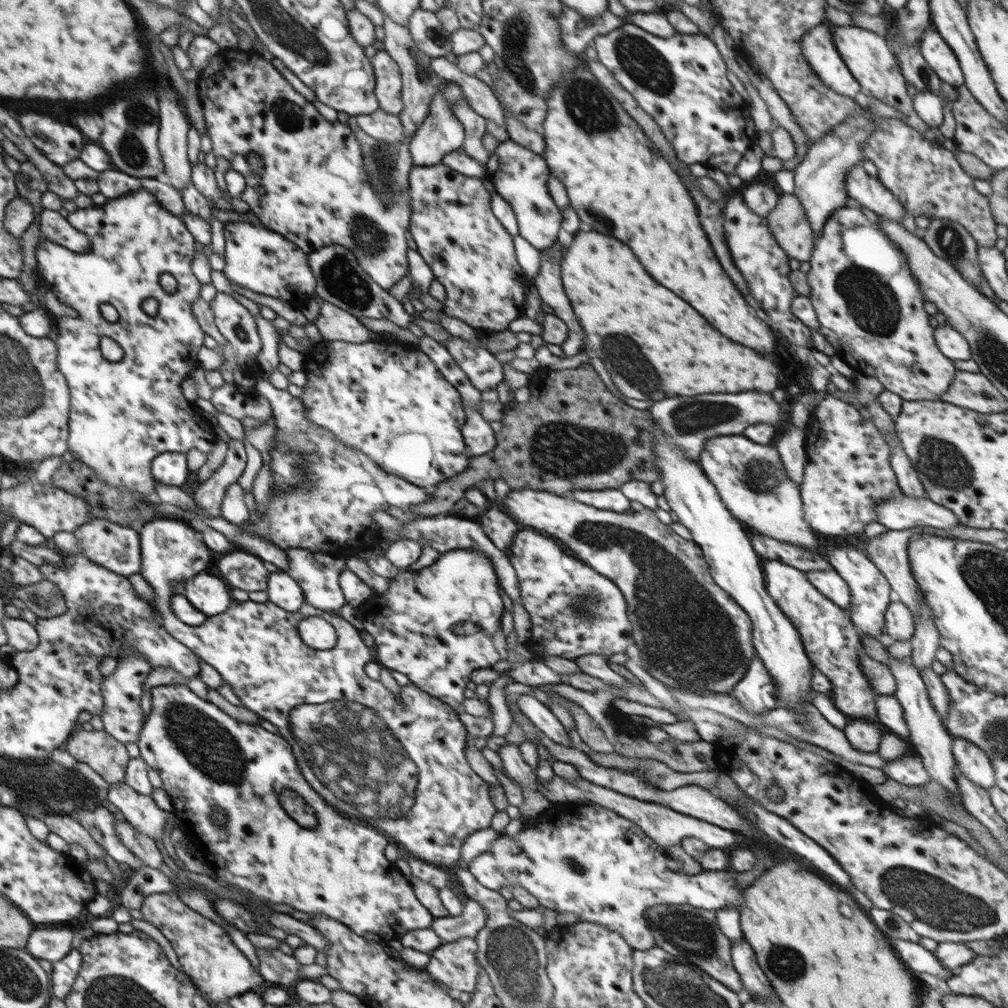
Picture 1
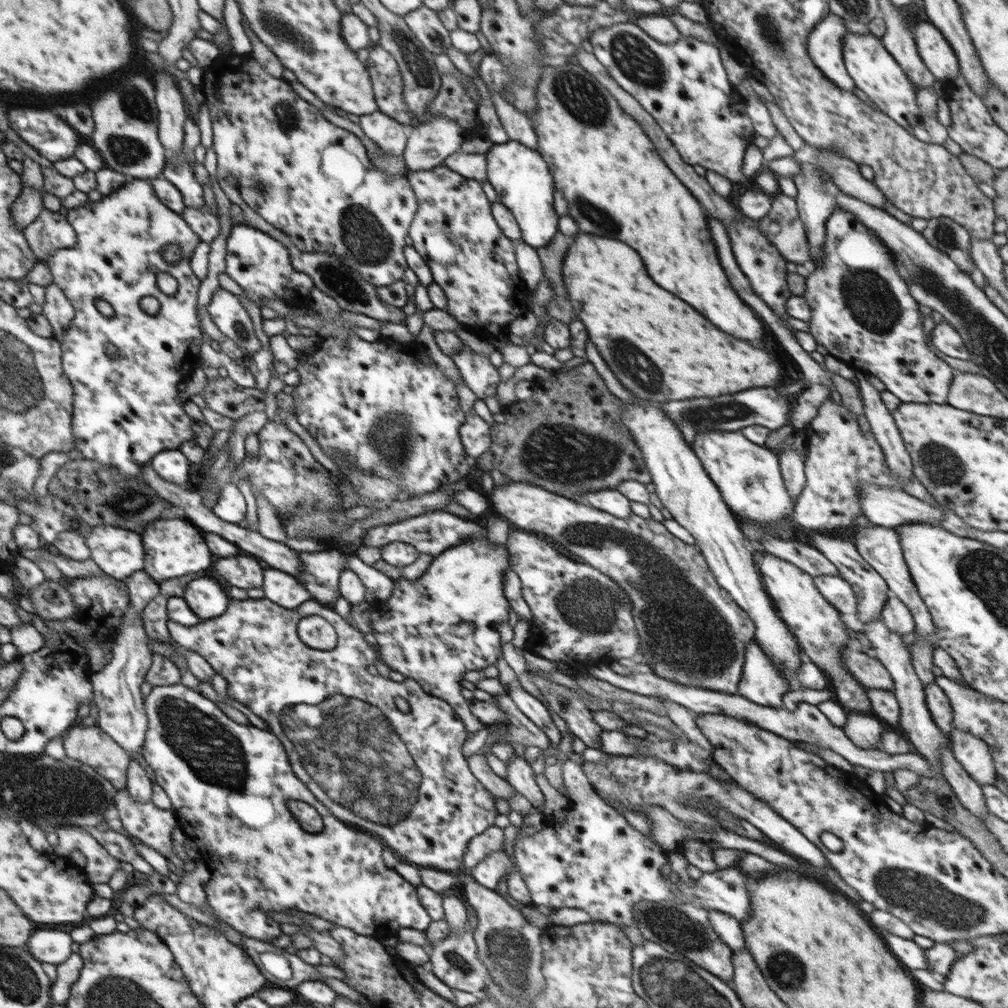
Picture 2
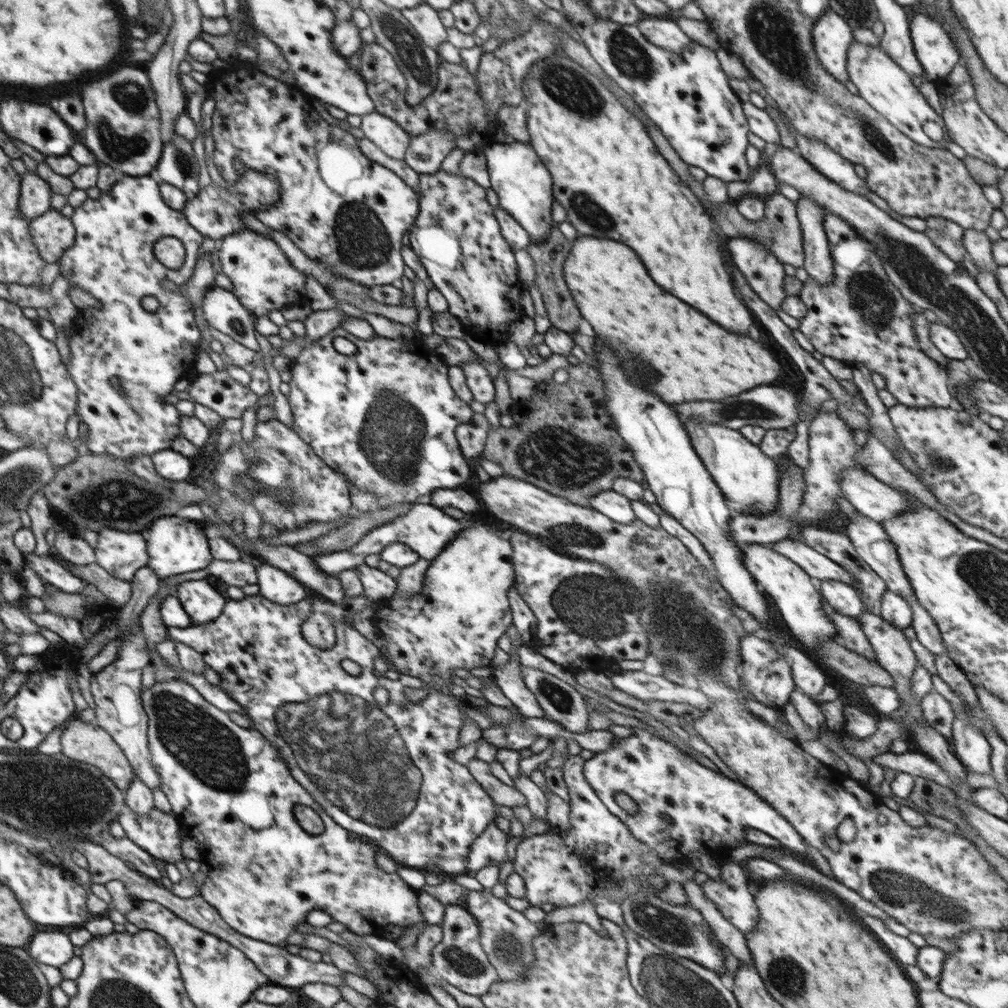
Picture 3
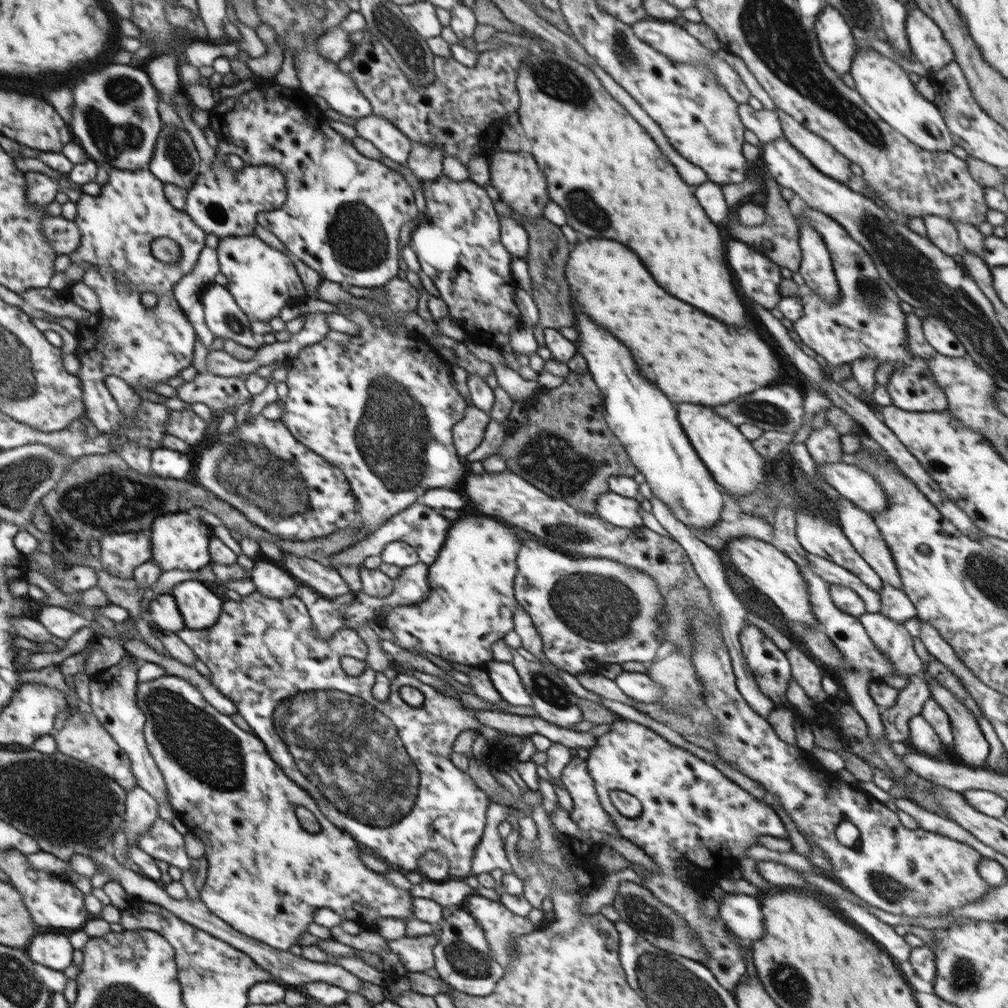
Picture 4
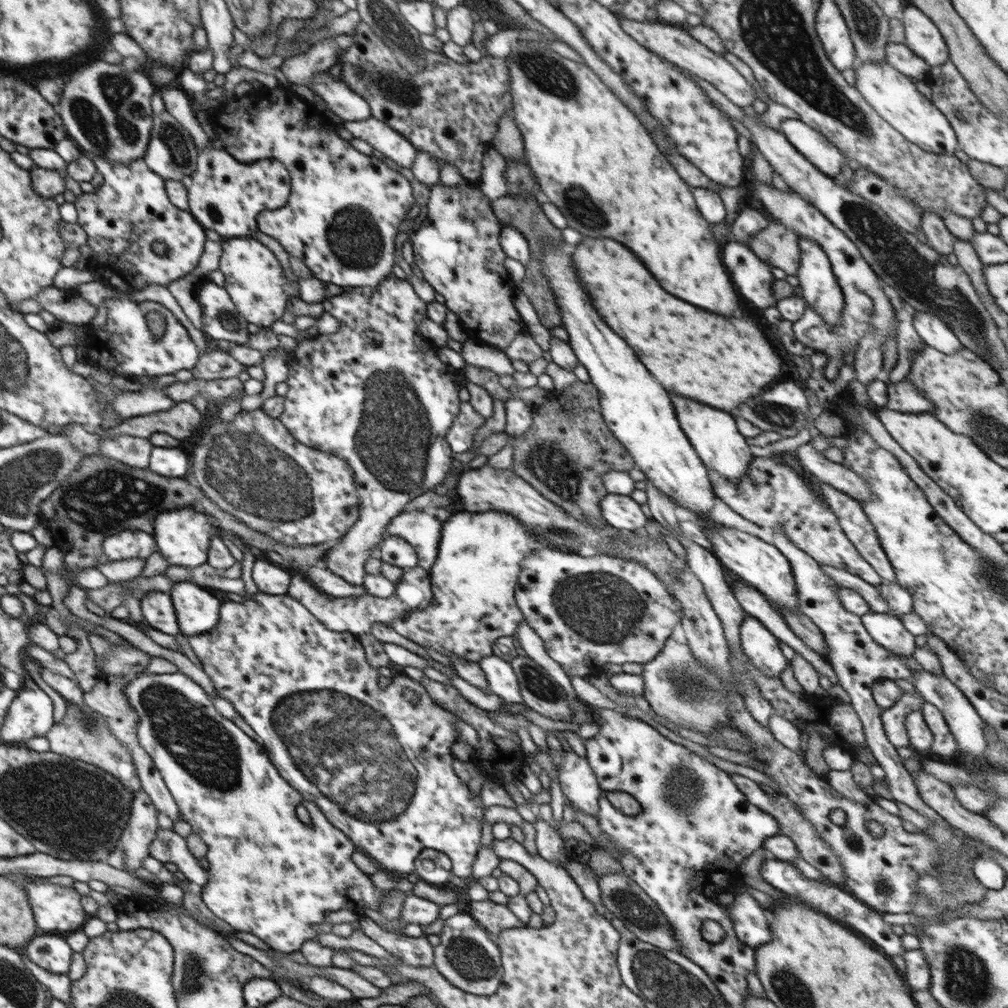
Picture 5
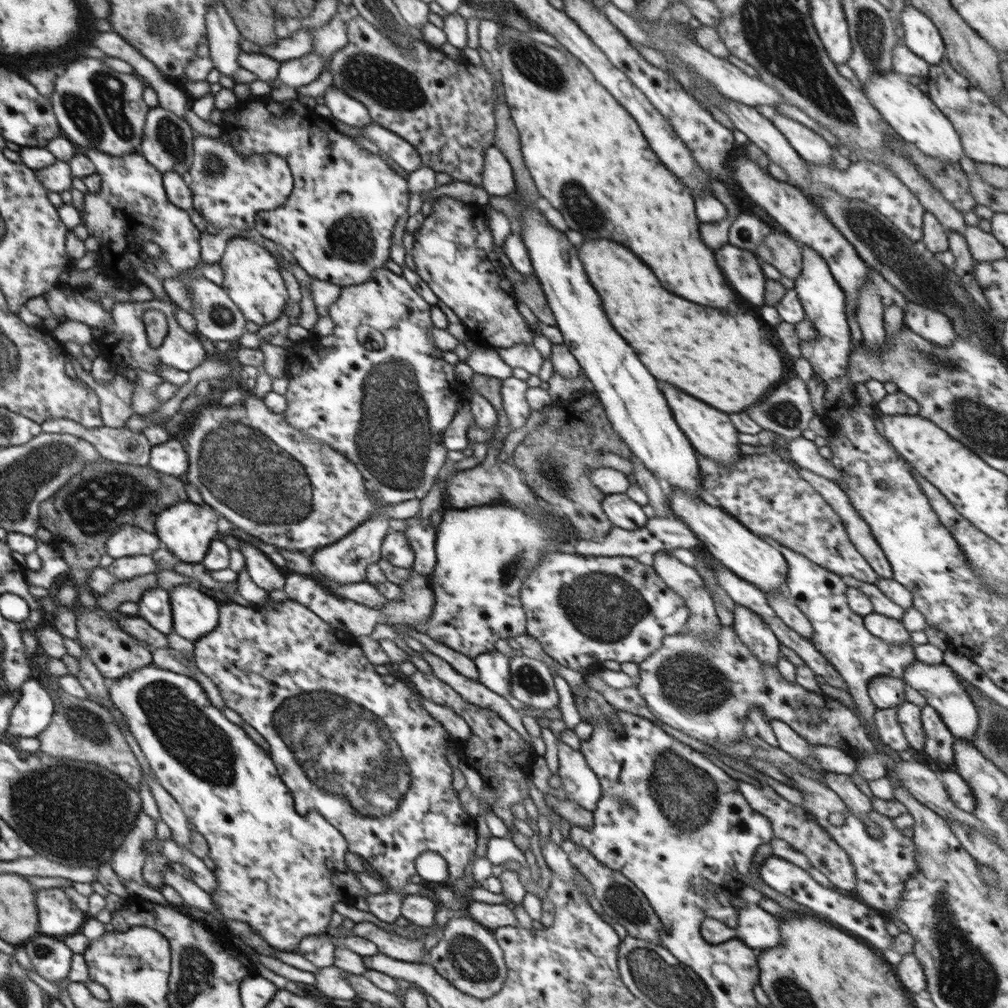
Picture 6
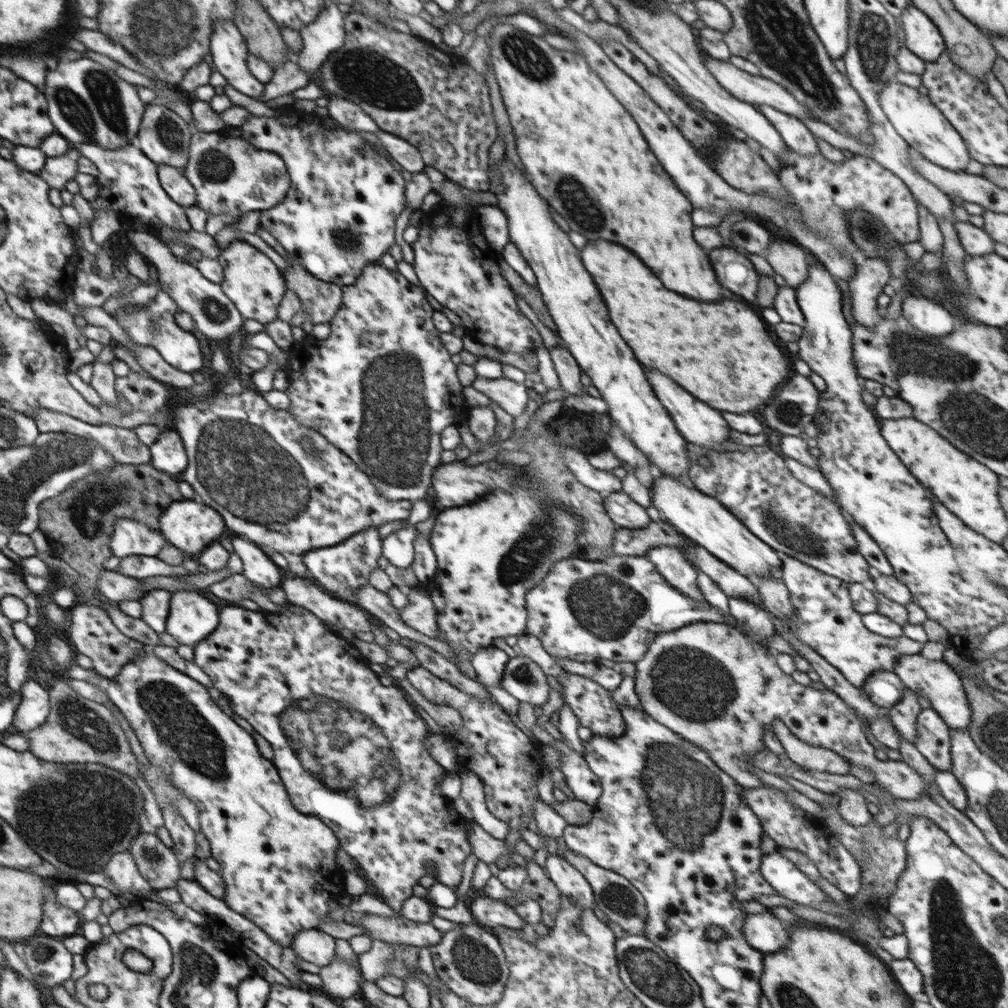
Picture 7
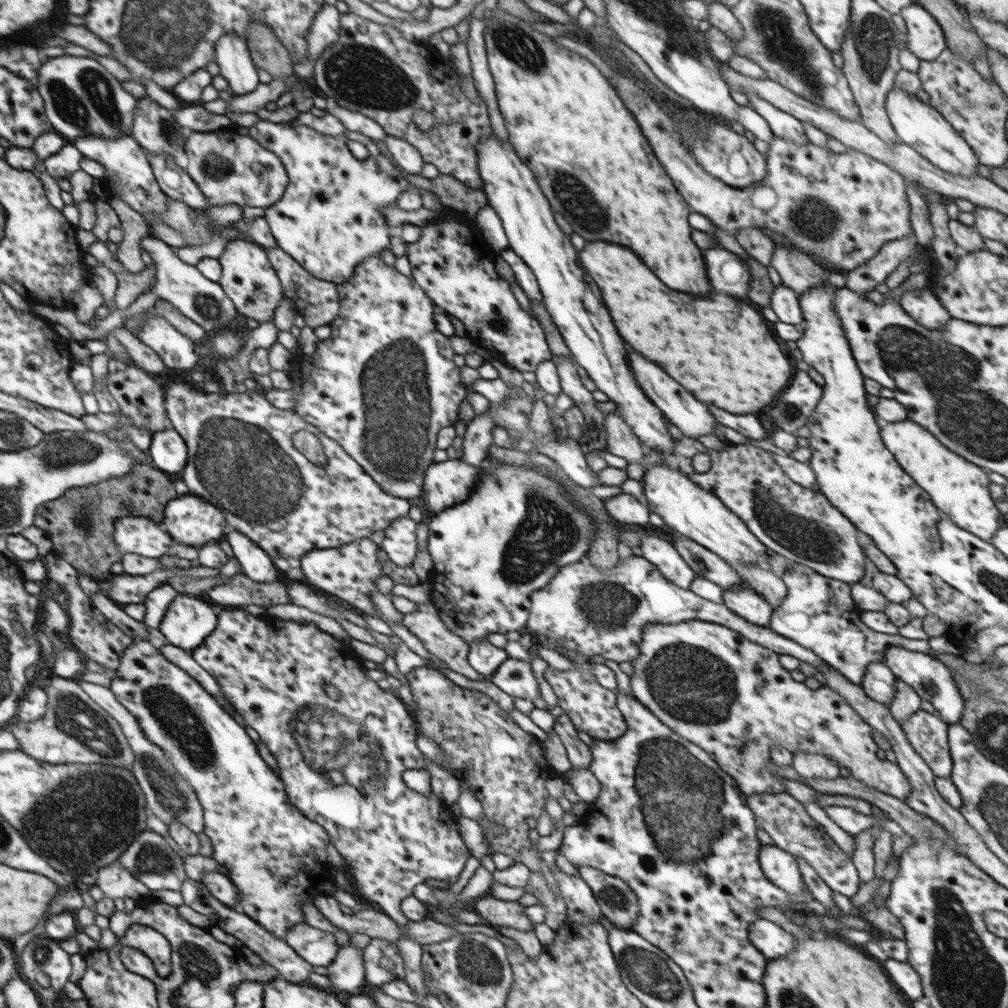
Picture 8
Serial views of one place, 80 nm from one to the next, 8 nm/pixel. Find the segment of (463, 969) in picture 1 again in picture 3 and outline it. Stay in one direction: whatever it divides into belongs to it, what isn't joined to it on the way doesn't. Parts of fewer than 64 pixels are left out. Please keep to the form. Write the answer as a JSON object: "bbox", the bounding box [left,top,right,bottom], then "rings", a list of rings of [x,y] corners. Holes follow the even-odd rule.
{"bbox":[431,902,499,996],"rings":[[[458,902],[445,906],[445,913],[441,923],[443,930],[443,939],[434,946],[431,952],[432,965],[436,972],[440,974],[442,981],[446,980],[448,984],[456,986],[458,990],[482,996],[488,992],[488,989],[499,980],[499,974],[484,952],[480,944],[480,928],[473,914],[467,909],[461,907]]]}

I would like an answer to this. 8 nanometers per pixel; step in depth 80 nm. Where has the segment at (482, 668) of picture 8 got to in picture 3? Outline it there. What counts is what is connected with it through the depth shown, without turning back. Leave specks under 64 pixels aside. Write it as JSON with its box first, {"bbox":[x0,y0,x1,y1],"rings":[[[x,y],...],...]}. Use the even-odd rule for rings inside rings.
{"bbox":[492,655,546,717],"rings":[[[514,655],[504,667],[492,666],[493,679],[506,698],[510,699],[524,717],[546,717],[534,693],[525,685],[518,672],[518,659]]]}

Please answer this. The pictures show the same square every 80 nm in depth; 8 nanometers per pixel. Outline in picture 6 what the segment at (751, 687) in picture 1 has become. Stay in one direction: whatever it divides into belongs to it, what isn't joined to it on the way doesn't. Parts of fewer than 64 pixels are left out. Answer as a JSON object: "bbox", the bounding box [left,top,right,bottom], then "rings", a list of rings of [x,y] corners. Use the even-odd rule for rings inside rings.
{"bbox":[733,603,783,664],"rings":[[[735,603],[733,628],[748,650],[764,664],[774,664],[783,656],[782,644],[762,617]]]}

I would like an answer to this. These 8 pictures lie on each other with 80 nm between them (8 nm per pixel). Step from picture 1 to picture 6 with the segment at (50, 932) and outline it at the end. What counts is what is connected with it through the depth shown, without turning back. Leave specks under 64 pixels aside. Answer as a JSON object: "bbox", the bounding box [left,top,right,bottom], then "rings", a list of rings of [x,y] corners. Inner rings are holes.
{"bbox":[24,936,72,982],"rings":[[[34,936],[24,947],[36,972],[47,981],[56,982],[69,975],[72,950],[61,938]]]}

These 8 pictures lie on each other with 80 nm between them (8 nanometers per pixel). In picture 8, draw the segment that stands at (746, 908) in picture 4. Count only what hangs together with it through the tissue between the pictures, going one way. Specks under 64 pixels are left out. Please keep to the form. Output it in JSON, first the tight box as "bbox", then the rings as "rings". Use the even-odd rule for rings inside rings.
{"bbox":[749,918,797,960],"rings":[[[758,918],[750,921],[749,941],[769,960],[786,956],[795,946],[797,939],[778,924]]]}

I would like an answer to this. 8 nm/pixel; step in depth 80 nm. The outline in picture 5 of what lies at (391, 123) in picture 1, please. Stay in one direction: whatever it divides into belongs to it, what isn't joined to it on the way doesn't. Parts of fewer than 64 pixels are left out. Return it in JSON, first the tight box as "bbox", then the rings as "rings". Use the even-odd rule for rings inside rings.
{"bbox":[344,116,417,168],"rings":[[[370,116],[363,121],[345,121],[344,126],[354,137],[365,140],[396,164],[411,168],[417,148],[385,122]]]}

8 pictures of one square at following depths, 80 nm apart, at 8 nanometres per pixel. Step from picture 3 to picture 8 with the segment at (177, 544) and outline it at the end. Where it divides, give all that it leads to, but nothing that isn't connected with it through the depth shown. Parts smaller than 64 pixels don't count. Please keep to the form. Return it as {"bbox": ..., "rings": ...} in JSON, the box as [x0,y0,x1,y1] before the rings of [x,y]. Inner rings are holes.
{"bbox":[161,494,229,548],"rings":[[[190,494],[167,502],[161,526],[175,542],[200,548],[222,538],[229,528],[224,515],[216,505]]]}

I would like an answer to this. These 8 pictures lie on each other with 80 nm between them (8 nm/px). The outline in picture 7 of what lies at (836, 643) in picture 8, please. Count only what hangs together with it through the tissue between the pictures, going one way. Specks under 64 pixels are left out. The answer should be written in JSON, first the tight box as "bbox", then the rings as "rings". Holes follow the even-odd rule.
{"bbox":[779,555,922,688],"rings":[[[780,555],[780,560],[783,562],[782,570],[779,571],[779,576],[788,588],[789,599],[795,608],[795,616],[791,618],[782,618],[782,622],[800,639],[808,644],[820,656],[824,657],[832,666],[835,666],[845,677],[850,684],[856,688],[863,688],[866,679],[877,670],[894,671],[897,660],[903,654],[919,654],[922,648],[922,643],[914,641],[904,635],[898,638],[888,638],[880,636],[875,632],[870,632],[864,626],[861,614],[853,607],[852,599],[849,595],[850,584],[839,580],[835,576],[826,575],[825,572],[820,572],[817,568],[804,564],[801,560],[791,557],[790,555]]]}

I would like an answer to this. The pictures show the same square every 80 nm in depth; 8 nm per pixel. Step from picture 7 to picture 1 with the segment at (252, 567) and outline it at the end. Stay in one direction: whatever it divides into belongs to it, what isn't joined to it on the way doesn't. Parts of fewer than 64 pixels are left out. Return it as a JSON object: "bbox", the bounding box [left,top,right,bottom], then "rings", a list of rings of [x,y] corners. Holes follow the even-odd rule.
{"bbox":[266,571,305,612],"rings":[[[284,571],[269,573],[266,592],[268,601],[288,612],[296,612],[305,603],[300,585]]]}

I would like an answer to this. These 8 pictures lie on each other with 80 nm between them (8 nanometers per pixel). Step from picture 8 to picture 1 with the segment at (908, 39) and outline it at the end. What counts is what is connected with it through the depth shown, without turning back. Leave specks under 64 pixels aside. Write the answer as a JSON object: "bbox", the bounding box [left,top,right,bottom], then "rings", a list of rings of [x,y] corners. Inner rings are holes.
{"bbox":[919,26,965,88],"rings":[[[933,26],[924,31],[919,49],[924,60],[928,62],[929,67],[940,77],[941,81],[956,88],[965,84],[955,52]]]}

